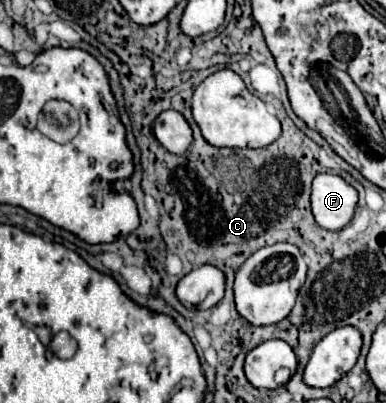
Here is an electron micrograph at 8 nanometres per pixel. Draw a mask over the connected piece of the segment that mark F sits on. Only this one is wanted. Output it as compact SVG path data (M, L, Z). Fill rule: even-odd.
M317 174L313 180L311 208L321 228L341 230L357 208L357 190L337 174Z

